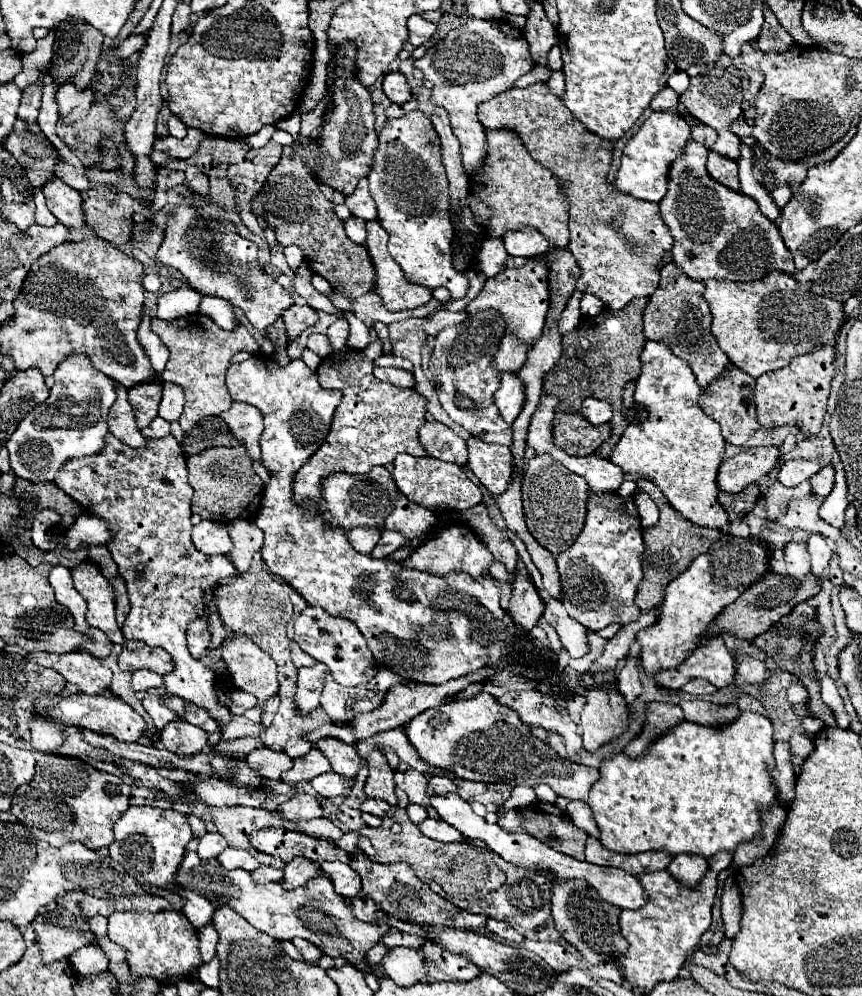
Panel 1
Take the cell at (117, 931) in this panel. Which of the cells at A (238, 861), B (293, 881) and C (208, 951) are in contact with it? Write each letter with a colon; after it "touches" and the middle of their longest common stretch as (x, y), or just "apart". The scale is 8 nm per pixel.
A: apart
B: apart
C: touches (198, 946)

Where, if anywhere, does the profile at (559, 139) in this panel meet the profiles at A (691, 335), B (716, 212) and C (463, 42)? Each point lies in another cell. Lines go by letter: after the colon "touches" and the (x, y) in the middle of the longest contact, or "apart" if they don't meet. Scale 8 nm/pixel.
A: touches (657, 283)
B: touches (666, 226)
C: touches (487, 101)

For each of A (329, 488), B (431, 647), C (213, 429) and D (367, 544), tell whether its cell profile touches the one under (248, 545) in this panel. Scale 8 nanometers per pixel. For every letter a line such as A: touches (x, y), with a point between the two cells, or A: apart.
A: apart
B: touches (262, 533)
C: apart
D: apart

